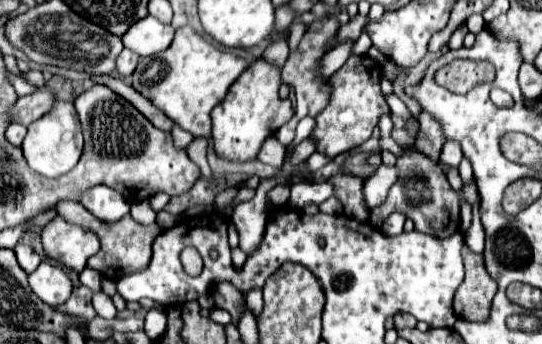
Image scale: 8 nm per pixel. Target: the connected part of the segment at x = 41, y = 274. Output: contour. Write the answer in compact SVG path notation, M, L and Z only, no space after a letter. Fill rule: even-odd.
M42 261L38 269L28 275L28 281L32 291L50 307L62 305L72 293L72 283L66 271L50 261Z

